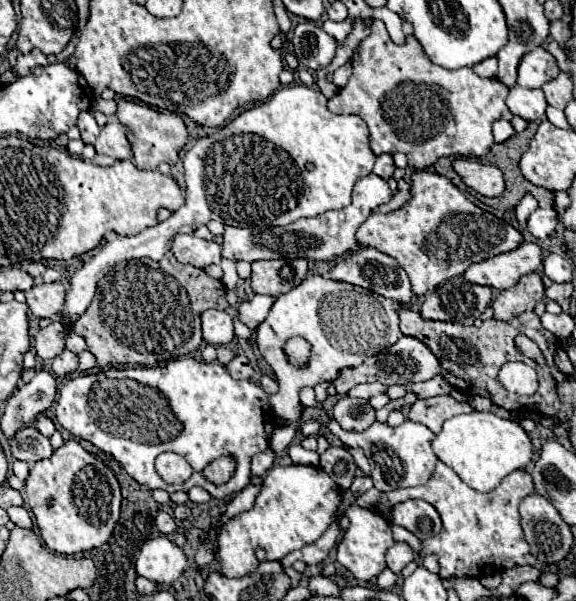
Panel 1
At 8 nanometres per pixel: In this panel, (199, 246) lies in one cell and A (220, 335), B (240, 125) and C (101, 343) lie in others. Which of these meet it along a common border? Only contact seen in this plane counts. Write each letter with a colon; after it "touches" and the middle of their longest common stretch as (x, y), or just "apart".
A: apart
B: touches (175, 236)
C: touches (185, 262)

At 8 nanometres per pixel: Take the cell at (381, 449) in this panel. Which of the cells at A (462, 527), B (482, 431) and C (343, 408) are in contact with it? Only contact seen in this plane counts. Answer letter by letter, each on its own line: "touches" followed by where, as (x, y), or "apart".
A: touches (415, 485)
B: touches (432, 448)
C: touches (351, 430)

